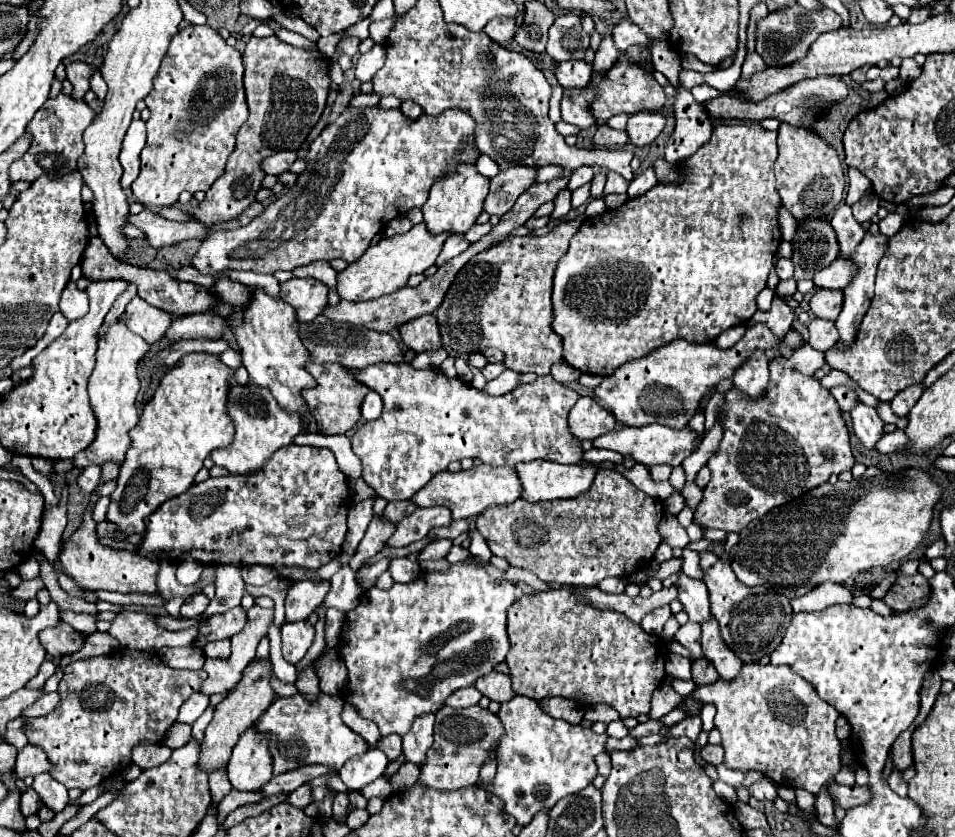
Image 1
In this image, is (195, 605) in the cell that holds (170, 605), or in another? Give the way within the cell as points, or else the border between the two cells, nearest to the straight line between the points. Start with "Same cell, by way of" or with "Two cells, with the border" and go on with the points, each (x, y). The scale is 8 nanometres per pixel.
Two cells, with the border (181, 618), (181, 614), (179, 614), (179, 608), (181, 608), (183, 602), (187, 602), (187, 600), (189, 600), (190, 597)

